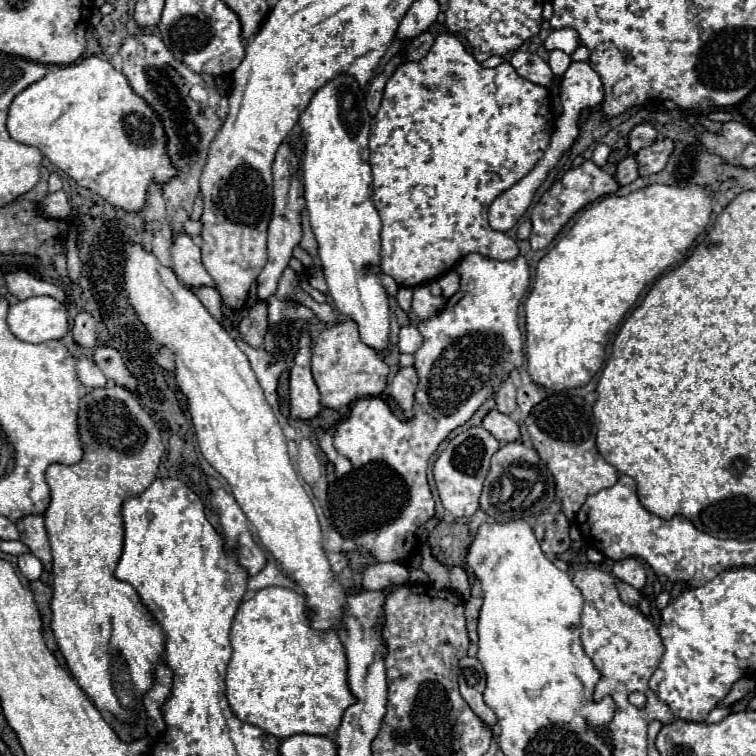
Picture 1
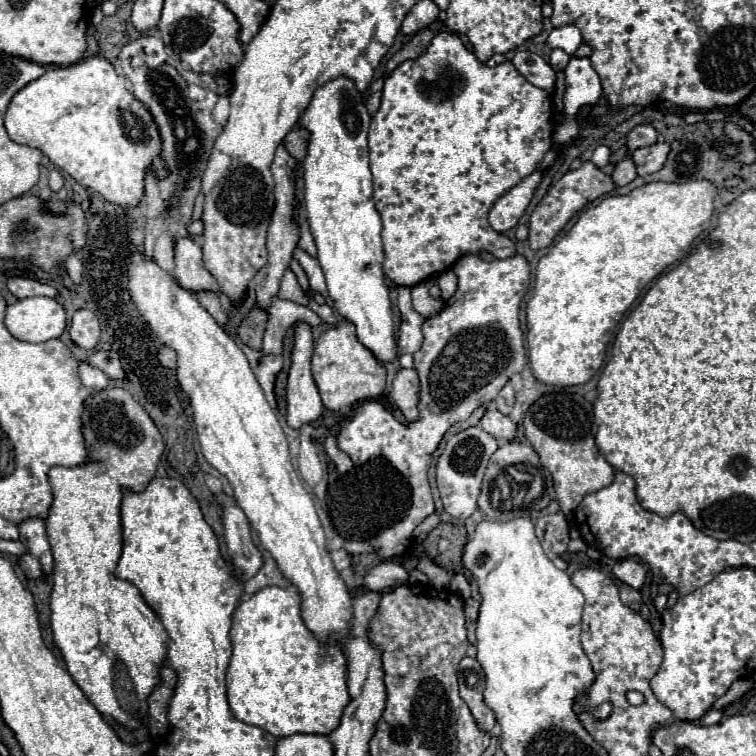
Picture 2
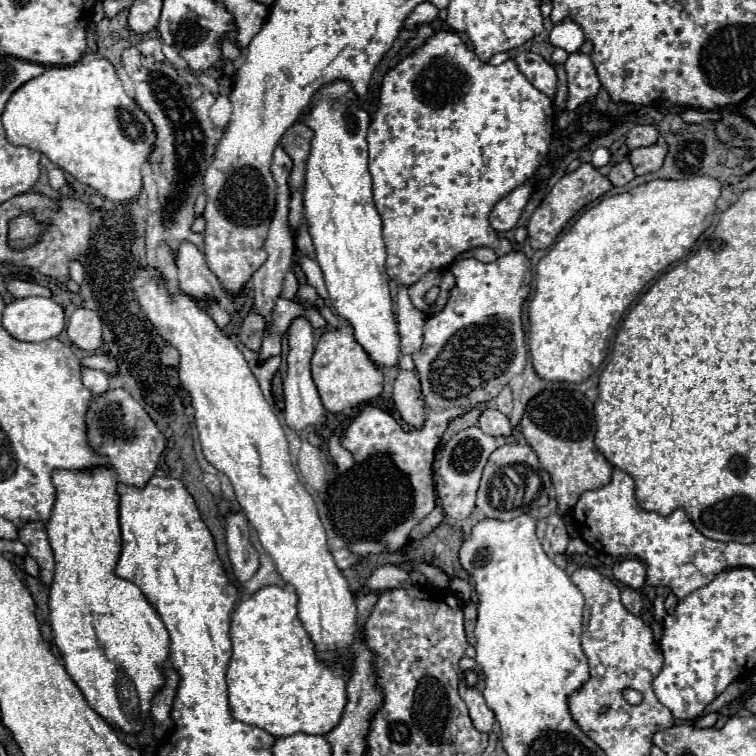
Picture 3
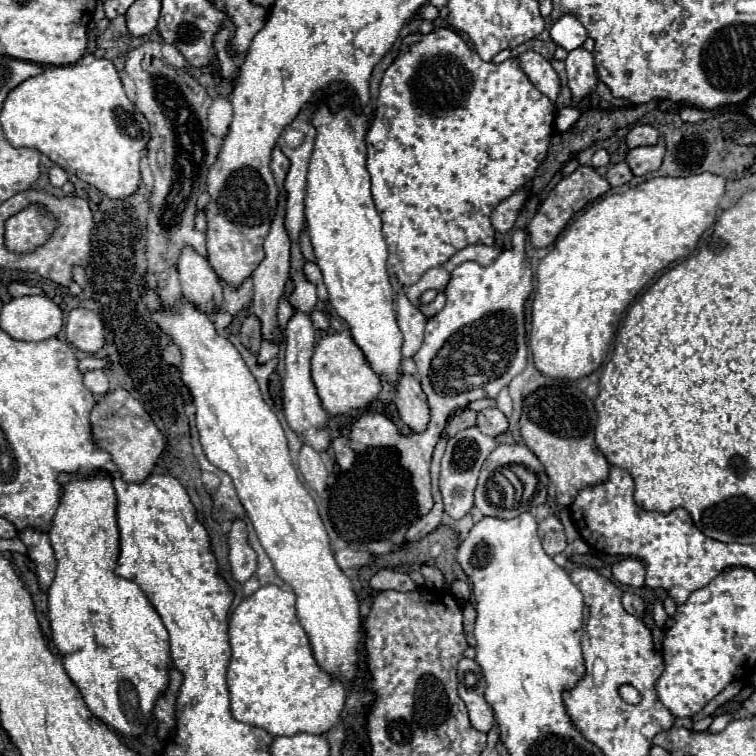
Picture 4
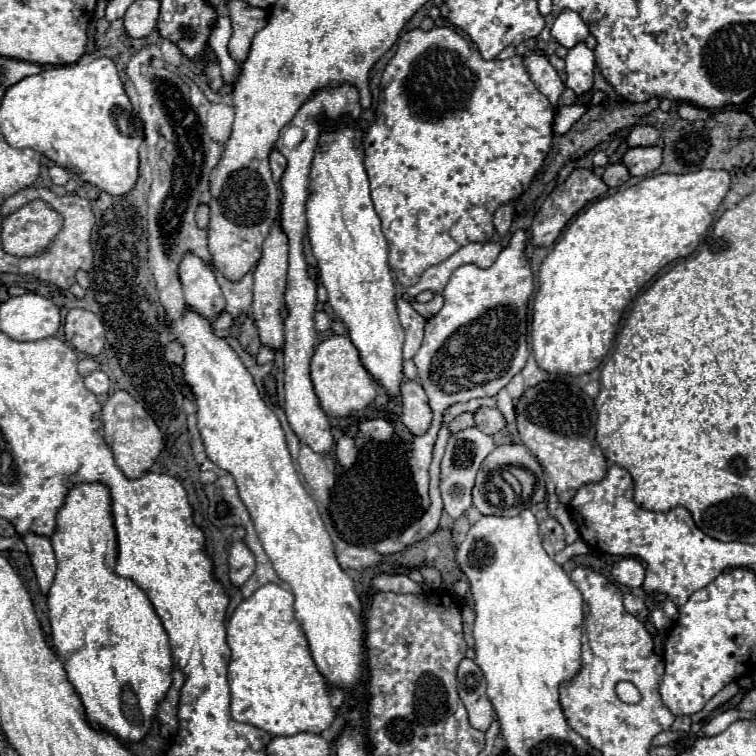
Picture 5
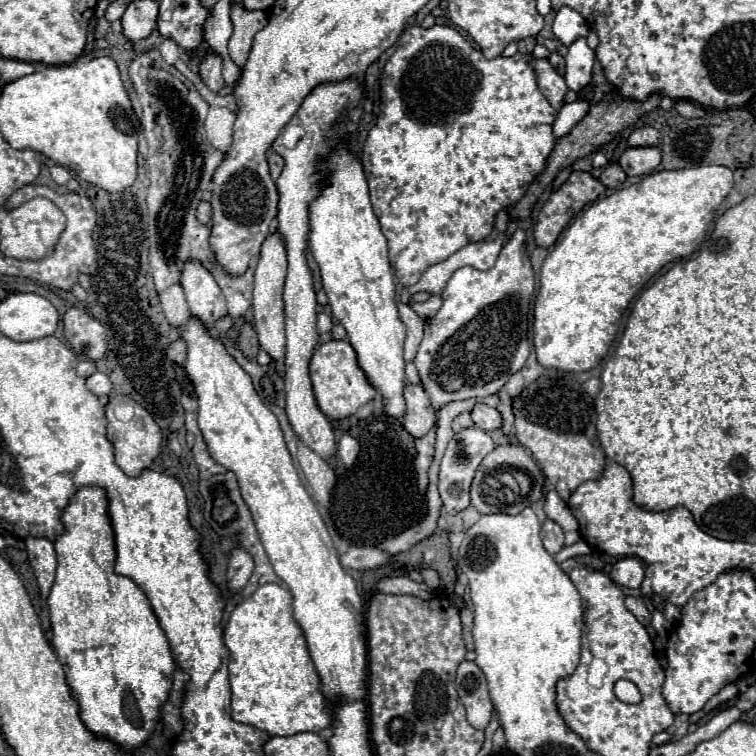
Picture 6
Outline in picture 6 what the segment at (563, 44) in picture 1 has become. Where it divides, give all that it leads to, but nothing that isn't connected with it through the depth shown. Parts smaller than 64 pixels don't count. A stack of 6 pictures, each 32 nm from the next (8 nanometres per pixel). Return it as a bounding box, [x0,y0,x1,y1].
[552,6,588,46]

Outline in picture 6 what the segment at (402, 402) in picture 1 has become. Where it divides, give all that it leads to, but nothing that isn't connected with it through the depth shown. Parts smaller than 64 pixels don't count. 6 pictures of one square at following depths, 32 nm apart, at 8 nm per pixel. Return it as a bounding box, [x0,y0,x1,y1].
[402,384,436,438]

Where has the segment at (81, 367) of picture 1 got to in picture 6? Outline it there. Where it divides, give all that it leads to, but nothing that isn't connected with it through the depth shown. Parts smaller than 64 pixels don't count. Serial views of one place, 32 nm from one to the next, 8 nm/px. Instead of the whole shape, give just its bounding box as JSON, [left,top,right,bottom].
[86,372,112,398]

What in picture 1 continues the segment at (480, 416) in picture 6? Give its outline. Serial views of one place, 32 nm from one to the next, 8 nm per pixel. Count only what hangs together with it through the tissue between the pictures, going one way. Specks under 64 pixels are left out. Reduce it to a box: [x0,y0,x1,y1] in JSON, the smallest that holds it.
[482,408,520,442]

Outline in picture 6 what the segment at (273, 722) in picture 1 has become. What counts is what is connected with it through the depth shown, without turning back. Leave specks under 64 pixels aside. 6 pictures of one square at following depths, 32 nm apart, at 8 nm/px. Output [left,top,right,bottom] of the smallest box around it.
[224,584,332,736]

